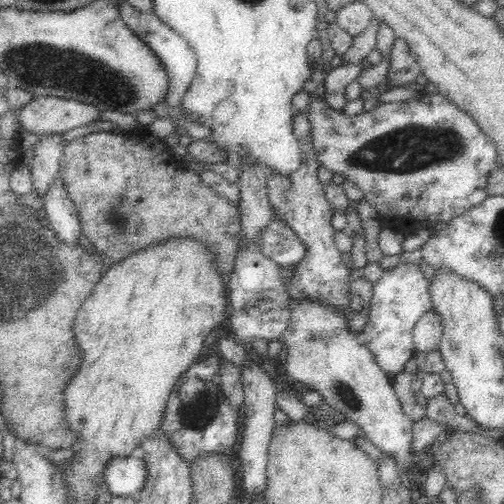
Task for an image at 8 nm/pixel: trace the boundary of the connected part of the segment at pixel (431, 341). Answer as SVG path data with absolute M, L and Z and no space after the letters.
M434 310L426 312L416 322L412 332L416 352L428 353L438 350L443 334L441 317Z

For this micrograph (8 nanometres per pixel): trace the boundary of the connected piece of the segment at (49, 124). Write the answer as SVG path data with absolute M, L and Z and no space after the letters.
M37 96L26 106L17 110L21 130L40 134L65 133L73 128L88 125L100 119L102 110L77 100L66 100L55 96Z

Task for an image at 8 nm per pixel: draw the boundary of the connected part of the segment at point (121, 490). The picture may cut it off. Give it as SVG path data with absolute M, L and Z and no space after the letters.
M136 456L110 458L104 468L104 482L112 496L135 498L146 480L146 463Z

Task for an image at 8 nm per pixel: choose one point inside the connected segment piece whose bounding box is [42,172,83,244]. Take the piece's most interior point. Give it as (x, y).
(60, 210)

